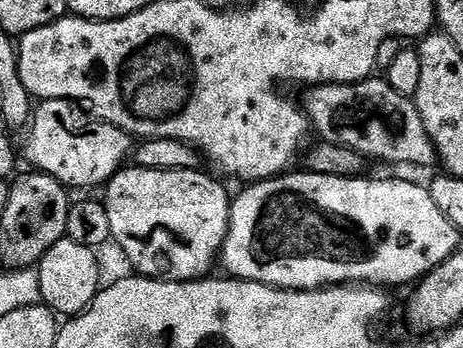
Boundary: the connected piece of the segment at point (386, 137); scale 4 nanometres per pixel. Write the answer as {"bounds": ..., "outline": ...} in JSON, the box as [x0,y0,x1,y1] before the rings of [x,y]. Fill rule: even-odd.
{"bounds":[302,77,437,167],"outline":[[[369,77],[361,83],[317,83],[309,86],[305,90],[308,92],[304,95],[302,110],[315,134],[317,131],[323,142],[350,149],[368,161],[377,159],[380,163],[409,163],[412,167],[437,166],[436,146],[432,144],[430,133],[426,133],[426,125],[422,125],[415,102],[402,93],[394,93],[383,78],[376,78]]]}

